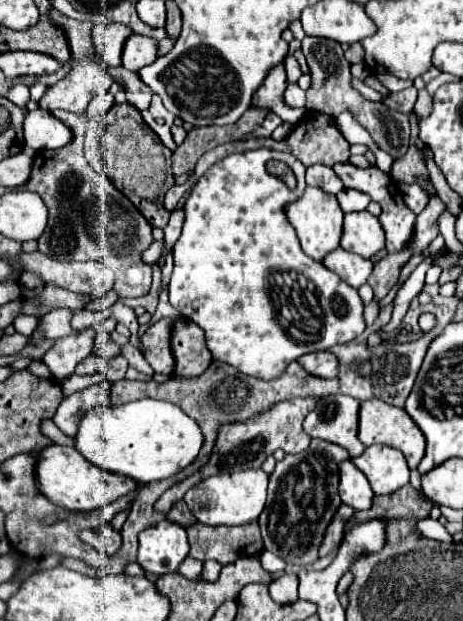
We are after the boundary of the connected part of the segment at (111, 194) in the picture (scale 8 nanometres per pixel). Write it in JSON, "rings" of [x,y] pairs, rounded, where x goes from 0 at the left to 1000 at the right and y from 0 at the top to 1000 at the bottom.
{"rings":[[[138,176],[112,182],[151,211],[156,227],[130,240],[82,243],[56,308],[73,308],[104,333],[104,366],[82,385],[86,404],[125,420],[220,420],[251,440],[246,469],[259,481],[307,478],[328,456],[328,427],[307,420],[307,404],[328,395],[328,362],[268,317],[225,279],[207,279],[181,256],[177,224],[186,211],[186,185]]]}

